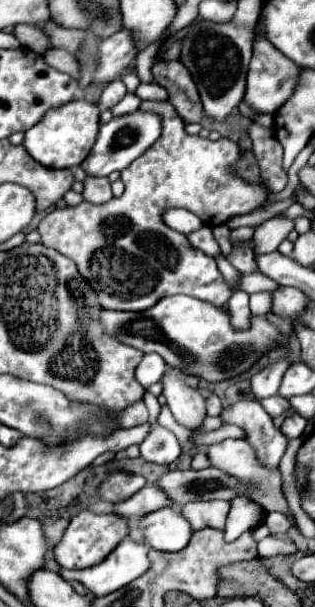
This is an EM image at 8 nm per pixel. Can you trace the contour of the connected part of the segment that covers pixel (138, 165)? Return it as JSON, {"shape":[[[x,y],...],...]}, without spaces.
{"shape":[[[143,101],[141,111],[157,111],[161,115],[161,137],[153,147],[149,147],[139,159],[135,159],[127,169],[121,171],[121,181],[125,183],[125,191],[121,197],[113,197],[107,203],[79,203],[77,207],[55,209],[43,217],[37,231],[41,235],[41,243],[59,251],[61,255],[75,261],[83,279],[91,285],[97,295],[97,301],[103,309],[115,311],[145,311],[153,307],[165,295],[189,295],[201,301],[207,301],[215,307],[221,307],[231,297],[231,289],[223,281],[223,275],[217,269],[213,257],[203,251],[191,247],[187,235],[169,229],[163,223],[163,213],[167,209],[189,209],[191,213],[202,214],[204,220],[218,219],[222,224],[235,215],[249,213],[267,201],[267,191],[261,183],[247,183],[233,171],[233,163],[241,159],[241,149],[231,139],[203,139],[199,135],[185,133],[183,119],[177,115],[169,101]]]}

